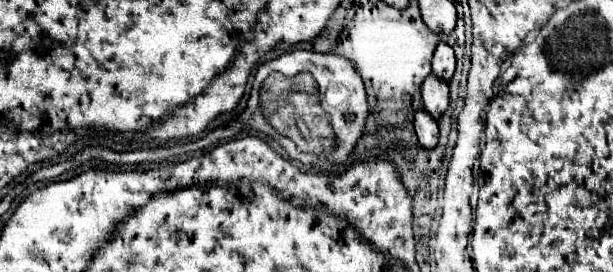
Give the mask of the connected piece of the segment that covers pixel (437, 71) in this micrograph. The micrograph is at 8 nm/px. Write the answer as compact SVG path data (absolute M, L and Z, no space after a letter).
M439 43L433 55L433 75L443 81L451 81L453 73L455 73L453 49L447 43Z

